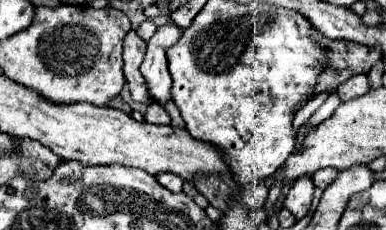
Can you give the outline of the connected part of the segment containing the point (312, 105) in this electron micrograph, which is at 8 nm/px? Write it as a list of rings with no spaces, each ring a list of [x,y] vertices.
[[[322,93],[316,98],[308,101],[302,108],[300,108],[293,120],[293,128],[295,136],[298,135],[299,128],[308,121],[314,112],[327,100],[329,94]]]

